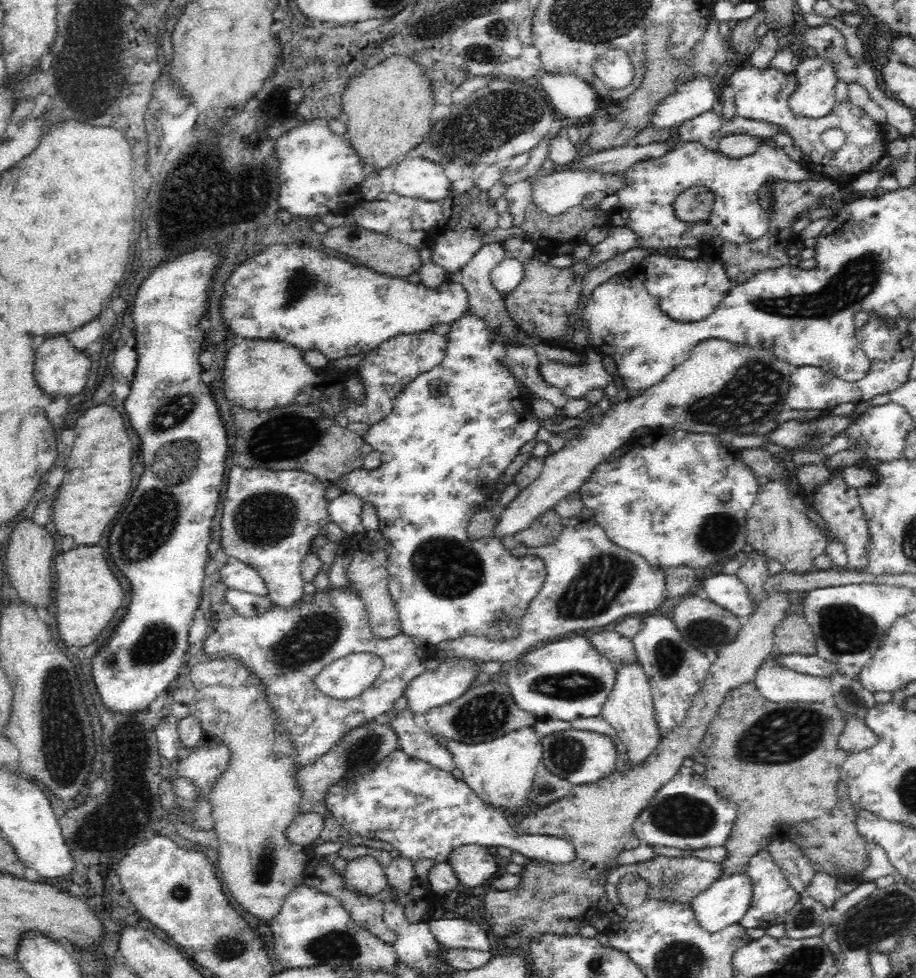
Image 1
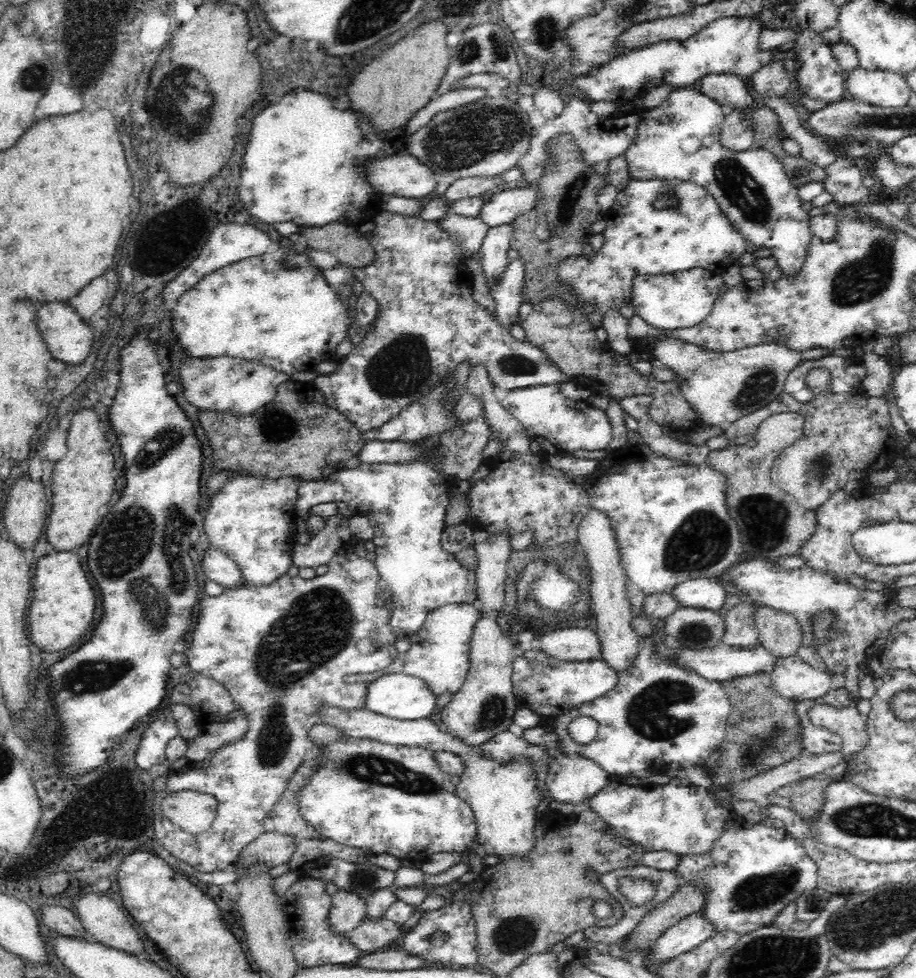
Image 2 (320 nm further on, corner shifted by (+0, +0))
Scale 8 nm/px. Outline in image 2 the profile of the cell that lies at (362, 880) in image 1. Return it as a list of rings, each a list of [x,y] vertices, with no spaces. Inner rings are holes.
[[[339,888],[332,897],[330,923],[336,933],[350,934],[353,928],[366,917],[367,897],[352,889]]]

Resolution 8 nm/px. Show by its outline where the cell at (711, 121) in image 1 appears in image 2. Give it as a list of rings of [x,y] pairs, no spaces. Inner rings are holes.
[[[694,86],[674,88],[659,107],[640,113],[635,120],[638,138],[624,152],[629,175],[640,180],[692,181],[701,186],[718,201],[730,223],[750,243],[772,251],[771,257],[776,259],[776,267],[781,269],[782,277],[792,278],[802,268],[809,240],[813,237],[810,214],[802,208],[803,200],[798,196],[797,186],[792,185],[783,164],[772,152],[762,147],[742,152],[724,147],[720,140],[724,118],[722,106],[716,99],[694,89]]]

